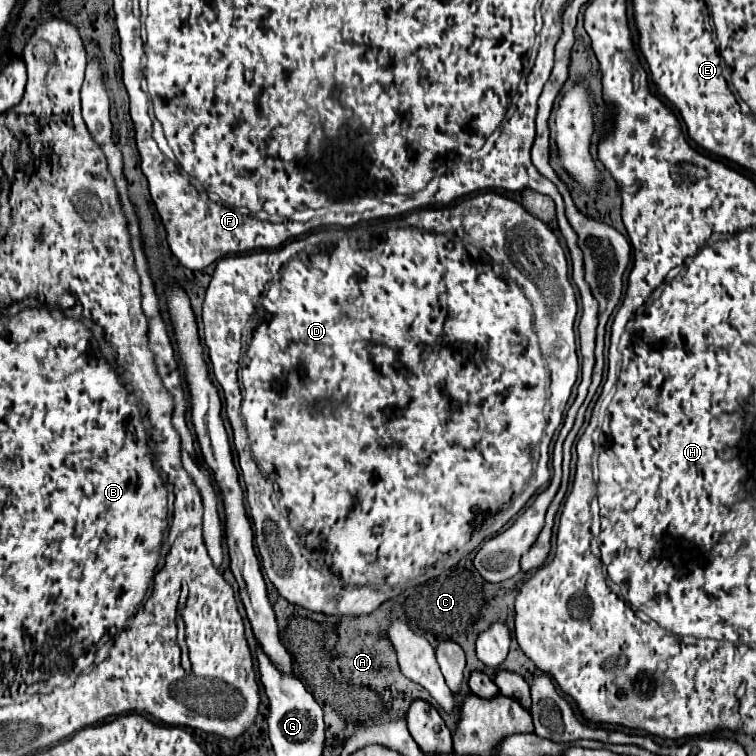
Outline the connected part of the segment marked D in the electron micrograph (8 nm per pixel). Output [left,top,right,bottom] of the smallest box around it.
[203,191,580,617]

